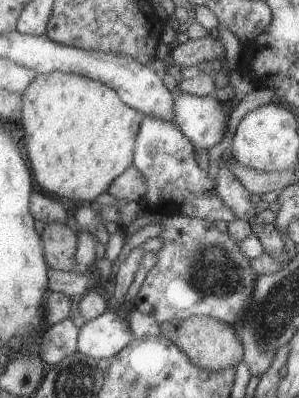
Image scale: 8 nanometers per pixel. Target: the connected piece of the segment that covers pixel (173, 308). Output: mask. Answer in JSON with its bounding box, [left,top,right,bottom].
[133,214,259,325]

